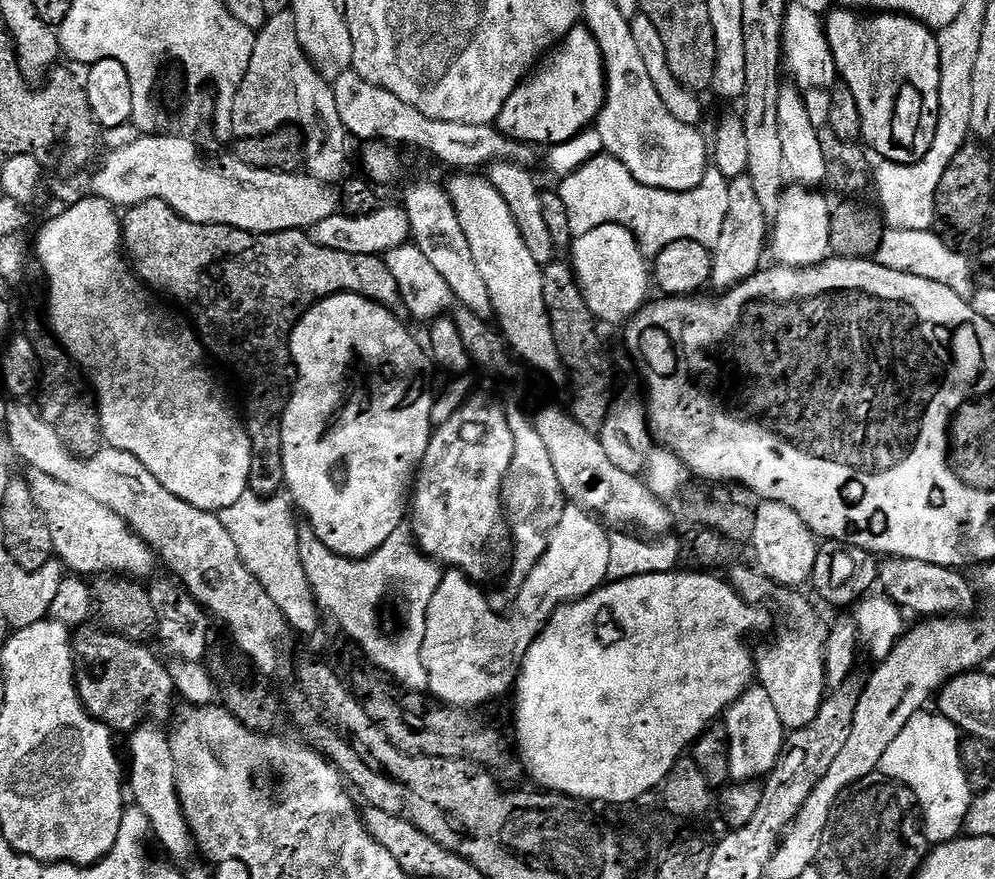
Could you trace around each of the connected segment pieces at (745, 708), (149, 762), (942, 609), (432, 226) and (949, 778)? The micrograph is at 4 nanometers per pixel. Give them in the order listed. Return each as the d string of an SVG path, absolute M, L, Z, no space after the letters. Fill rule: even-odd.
M750 686L722 717L724 729L728 731L730 742L730 777L736 782L756 782L767 777L774 770L784 749L786 730L770 694L759 686ZM758 779L758 780L756 780Z
M141 726L131 733L132 740L132 788L130 784L130 796L134 799L135 807L142 810L142 814L146 814L148 819L148 827L151 835L160 839L165 850L169 852L176 860L184 860L191 852L194 852L194 841L188 826L188 819L184 817L184 811L180 805L180 790L178 787L178 759L172 753L172 744L168 741L168 736L163 732L163 727L152 726L156 728L148 728L149 726Z
M890 556L879 565L878 584L883 595L889 600L900 605L901 609L909 613L910 611L917 612L917 617L920 618L972 614L978 608L978 592L973 581L971 584L964 575L963 571L938 566L934 562L919 561L918 558Z
M416 180L405 190L402 207L410 218L411 243L422 250L422 254L426 254L429 262L438 269L438 274L442 274L446 286L450 286L455 294L459 307L468 308L481 318L491 317L490 290L486 290L486 282L474 262L466 234L462 234L462 222L458 222L458 214L448 197L447 187L443 183L435 184L432 180Z
M922 711L906 722L902 734L898 734L898 738L890 742L886 754L882 754L879 771L904 784L916 795L924 821L924 833L929 845L935 846L955 840L964 832L966 814L974 793L960 757L960 729L946 717L932 712Z

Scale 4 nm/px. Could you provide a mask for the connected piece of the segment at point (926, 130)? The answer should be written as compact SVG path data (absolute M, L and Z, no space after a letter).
M837 8L827 13L824 30L826 35L828 35L830 50L833 51L839 79L850 90L850 94L854 94L854 102L858 102L858 114L862 118L860 135L863 143L873 153L876 151L877 157L880 160L889 160L895 164L912 164L916 160L921 160L926 154L926 150L930 150L930 142L934 142L934 134L938 126L938 110L940 109L940 99L938 98L938 90L940 89L940 51L936 41L937 33L933 29L927 28L925 24L919 24L917 20L912 19L910 16L903 14L861 14L859 11L850 8Z

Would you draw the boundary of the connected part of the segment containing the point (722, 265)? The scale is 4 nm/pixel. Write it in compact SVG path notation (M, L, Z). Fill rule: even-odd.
M746 174L729 180L730 198L726 209L726 218L722 221L722 234L712 248L711 287L716 290L727 290L741 284L745 278L761 271L760 259L766 256L766 243L770 238L769 217L762 202L758 202L758 193L754 191L754 182Z

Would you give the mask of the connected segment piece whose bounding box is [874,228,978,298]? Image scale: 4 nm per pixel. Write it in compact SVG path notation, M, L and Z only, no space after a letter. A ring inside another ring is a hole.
M888 228L880 237L880 245L876 249L875 259L890 270L898 270L902 274L914 274L918 278L926 278L930 282L938 282L942 286L946 286L950 290L954 290L954 294L968 298L977 291L978 284L972 281L972 264L960 252L955 252L946 241L940 236L935 236L935 231L929 230L898 230L897 228Z

